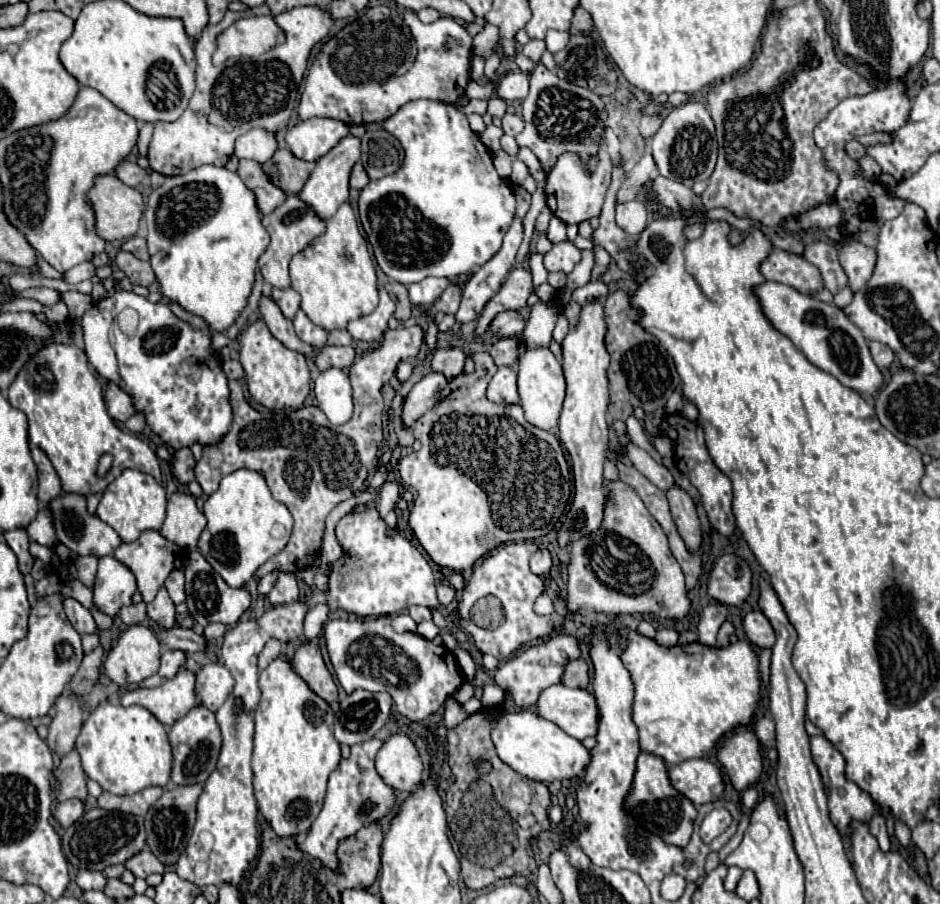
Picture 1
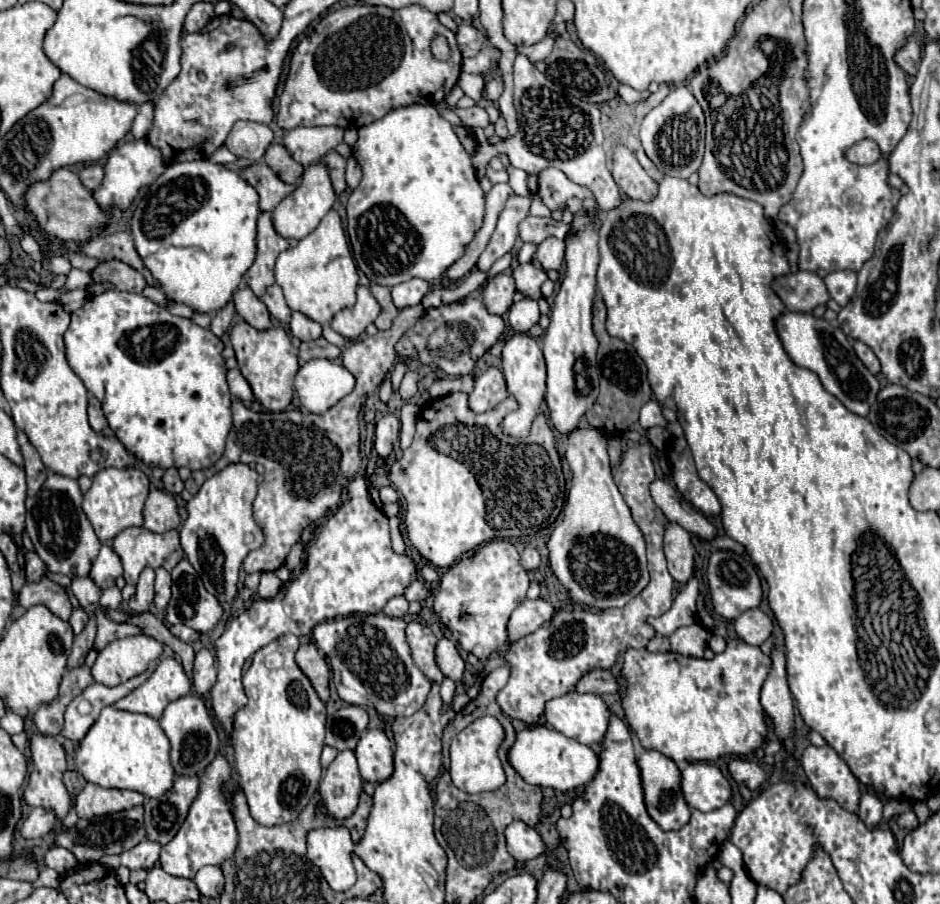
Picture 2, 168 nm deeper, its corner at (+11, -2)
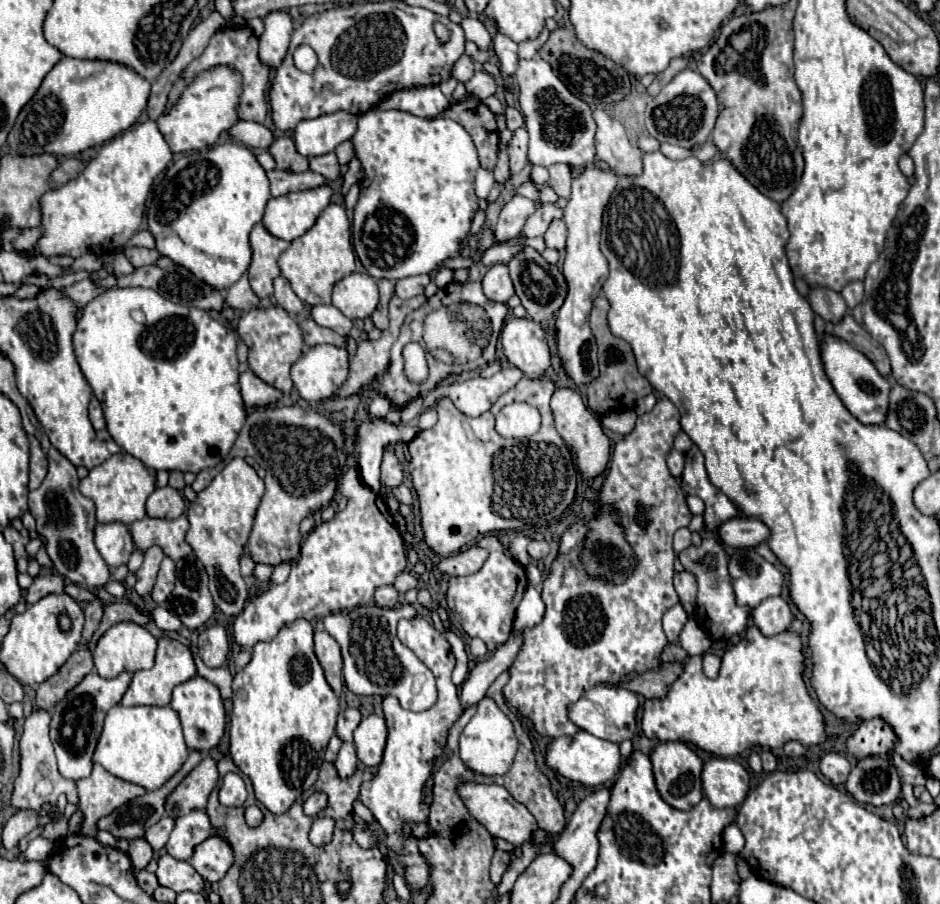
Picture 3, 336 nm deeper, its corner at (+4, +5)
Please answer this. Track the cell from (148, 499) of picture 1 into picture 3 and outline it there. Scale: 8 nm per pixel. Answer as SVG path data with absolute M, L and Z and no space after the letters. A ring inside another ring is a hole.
M118 452L110 456L104 464L92 468L88 476L80 480L80 492L90 500L94 500L96 518L98 522L104 524L122 522L130 526L132 522L142 520L146 516L144 510L146 498L154 492L154 488L156 488L156 474L144 468L144 464L140 464L140 460L136 460L134 456L128 456L128 452Z

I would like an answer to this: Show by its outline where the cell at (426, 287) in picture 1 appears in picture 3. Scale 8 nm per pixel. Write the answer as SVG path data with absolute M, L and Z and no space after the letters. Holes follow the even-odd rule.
M408 276L402 280L396 280L396 296L398 298L414 298L418 294L424 294L424 288L428 286L430 276Z

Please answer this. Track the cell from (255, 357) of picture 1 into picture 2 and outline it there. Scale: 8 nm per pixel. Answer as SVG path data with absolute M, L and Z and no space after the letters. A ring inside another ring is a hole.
M241 321L231 329L231 343L235 349L239 371L251 385L255 399L267 411L283 411L293 399L293 383L295 383L295 375L299 371L297 349L291 345L287 333L281 327L257 331L249 323Z

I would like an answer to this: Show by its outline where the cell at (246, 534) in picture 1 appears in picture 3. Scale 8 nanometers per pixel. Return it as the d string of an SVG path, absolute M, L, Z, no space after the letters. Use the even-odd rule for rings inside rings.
M234 458L224 466L224 470L210 482L208 488L198 492L198 498L188 508L190 528L186 534L188 544L192 546L198 560L204 564L210 576L210 592L216 608L226 616L238 616L244 610L248 590L240 574L238 558L244 552L248 534L252 530L254 514L264 494L264 482L252 466L242 458Z

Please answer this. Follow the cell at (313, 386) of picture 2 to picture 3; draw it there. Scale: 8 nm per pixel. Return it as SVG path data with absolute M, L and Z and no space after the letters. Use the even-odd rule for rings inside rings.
M332 344L310 346L292 364L290 376L304 400L330 398L348 378L348 350Z

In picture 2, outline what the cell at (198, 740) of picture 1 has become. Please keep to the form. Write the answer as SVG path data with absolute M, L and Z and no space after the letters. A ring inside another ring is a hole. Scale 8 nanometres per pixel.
M185 695L169 703L159 725L171 743L171 765L175 775L197 777L213 761L215 753L219 751L219 733L213 725L213 719L207 713L203 699L197 695Z

